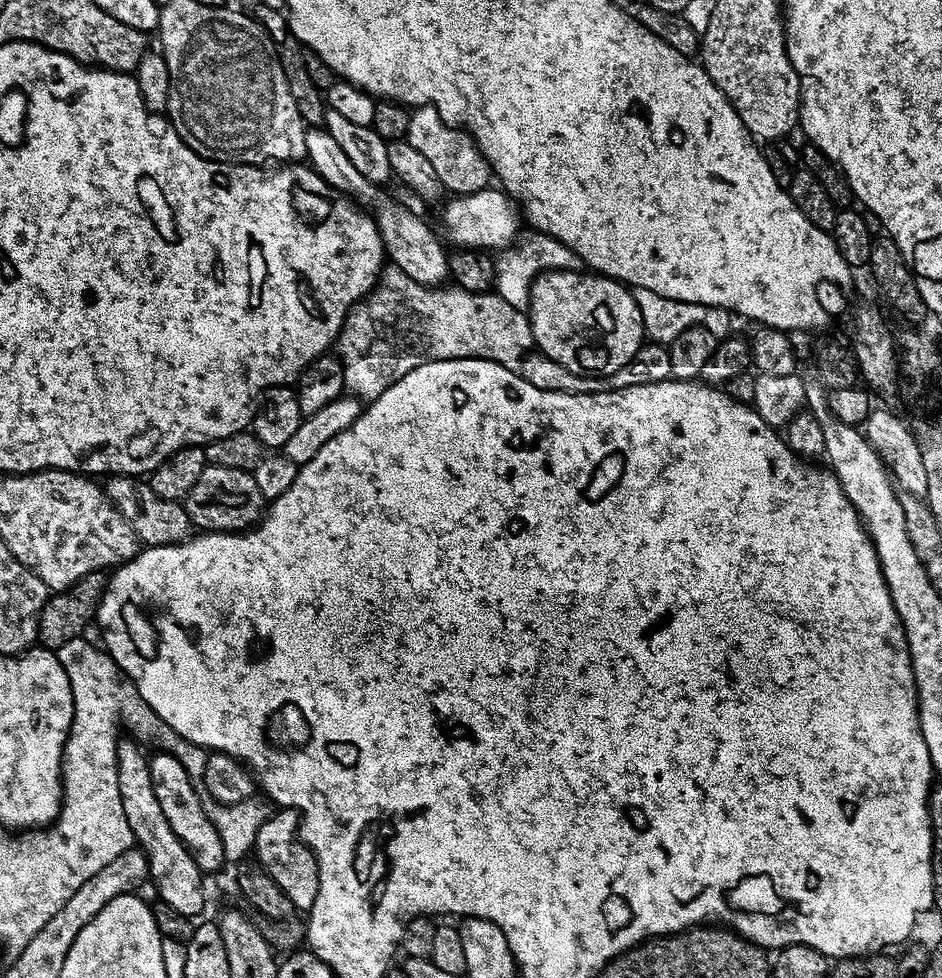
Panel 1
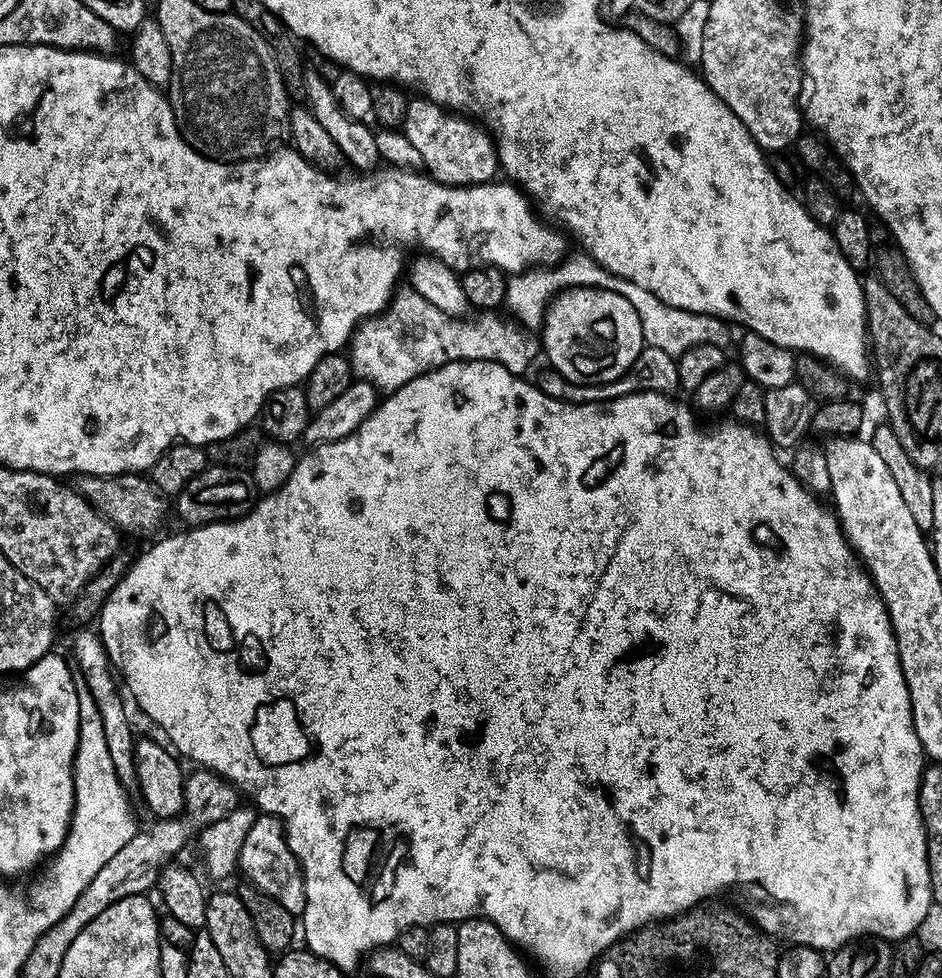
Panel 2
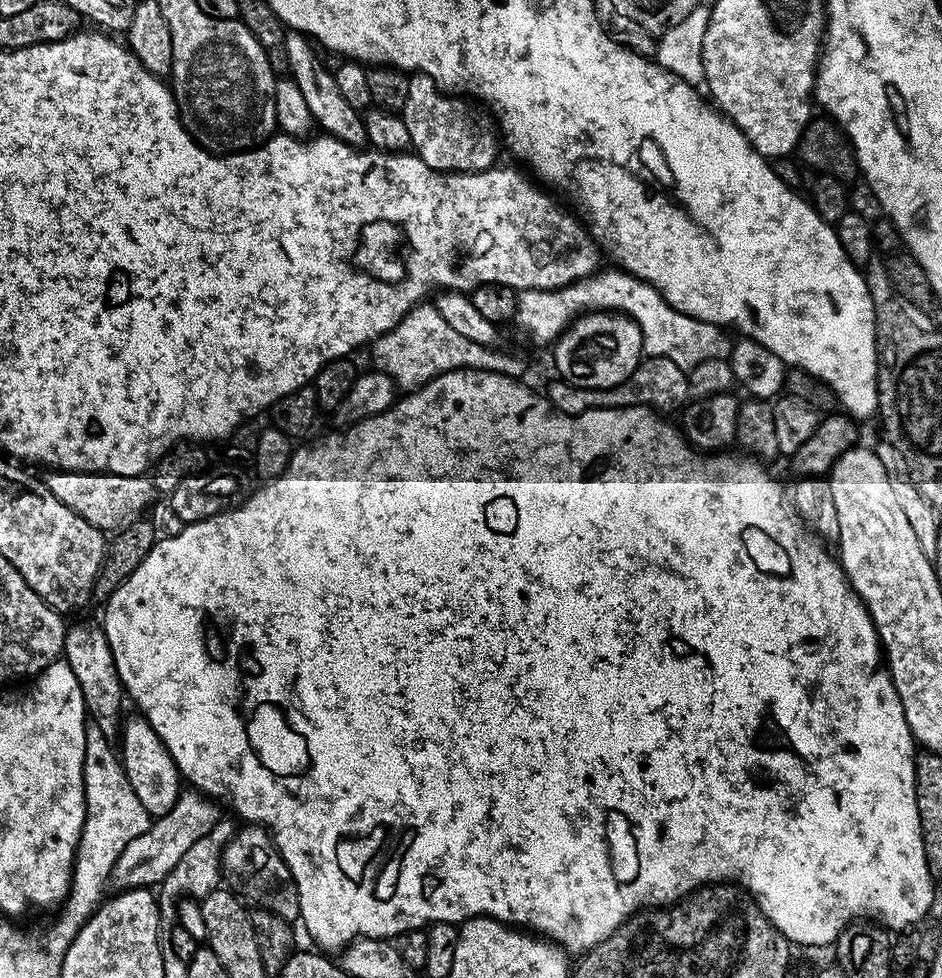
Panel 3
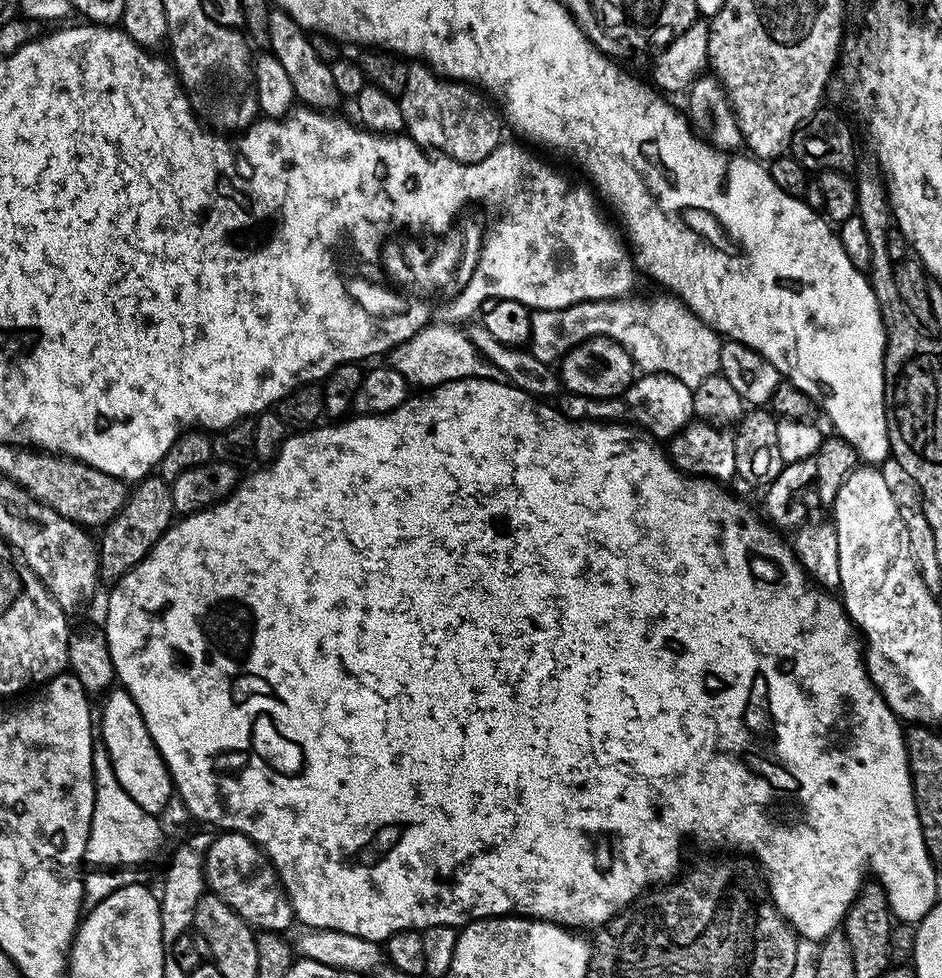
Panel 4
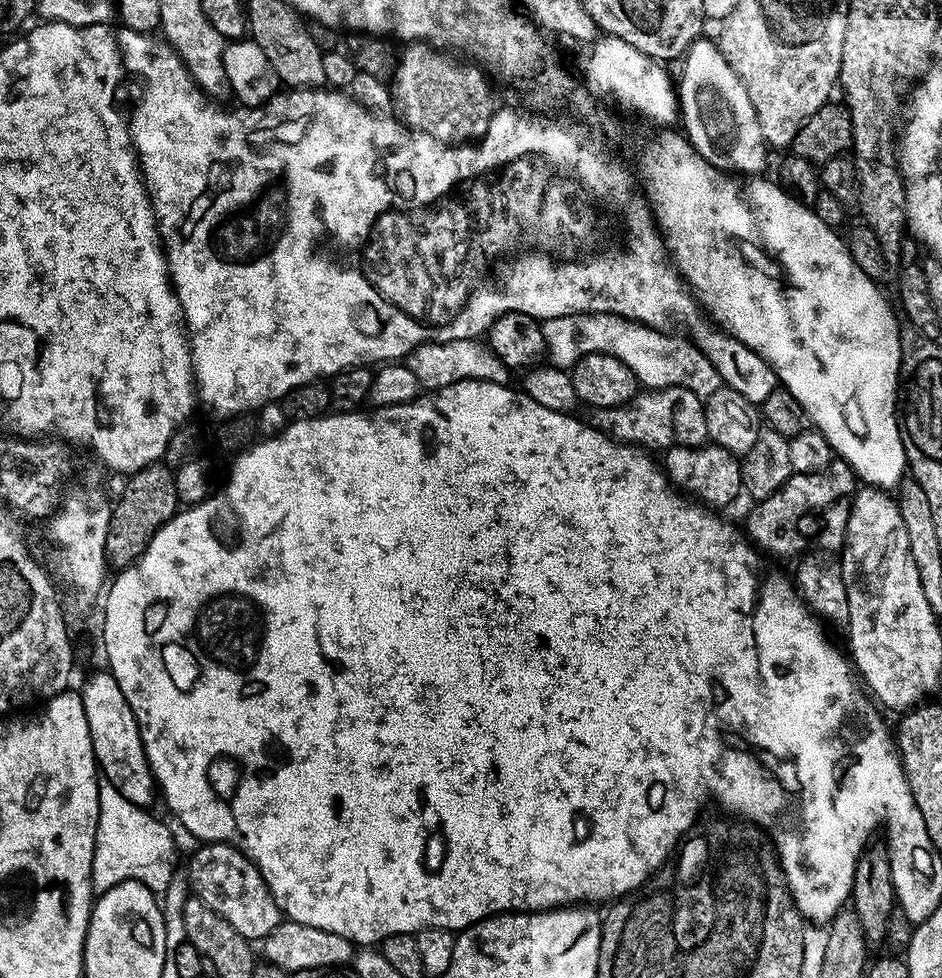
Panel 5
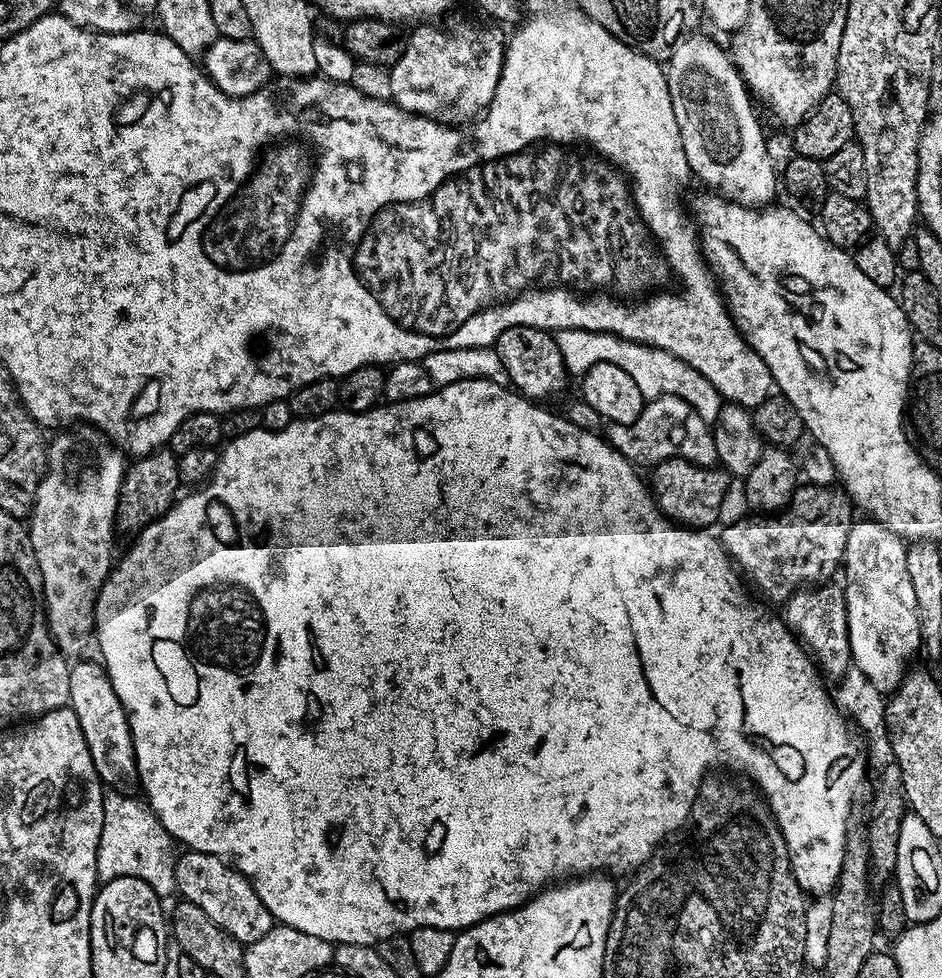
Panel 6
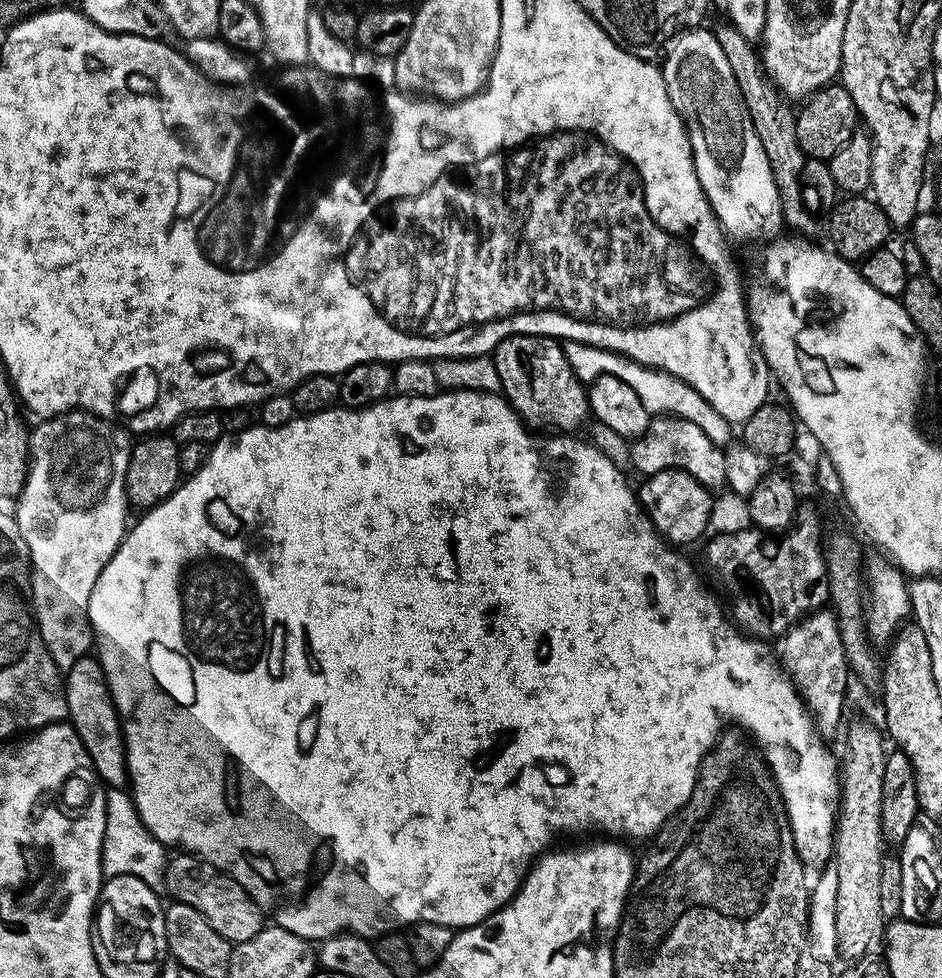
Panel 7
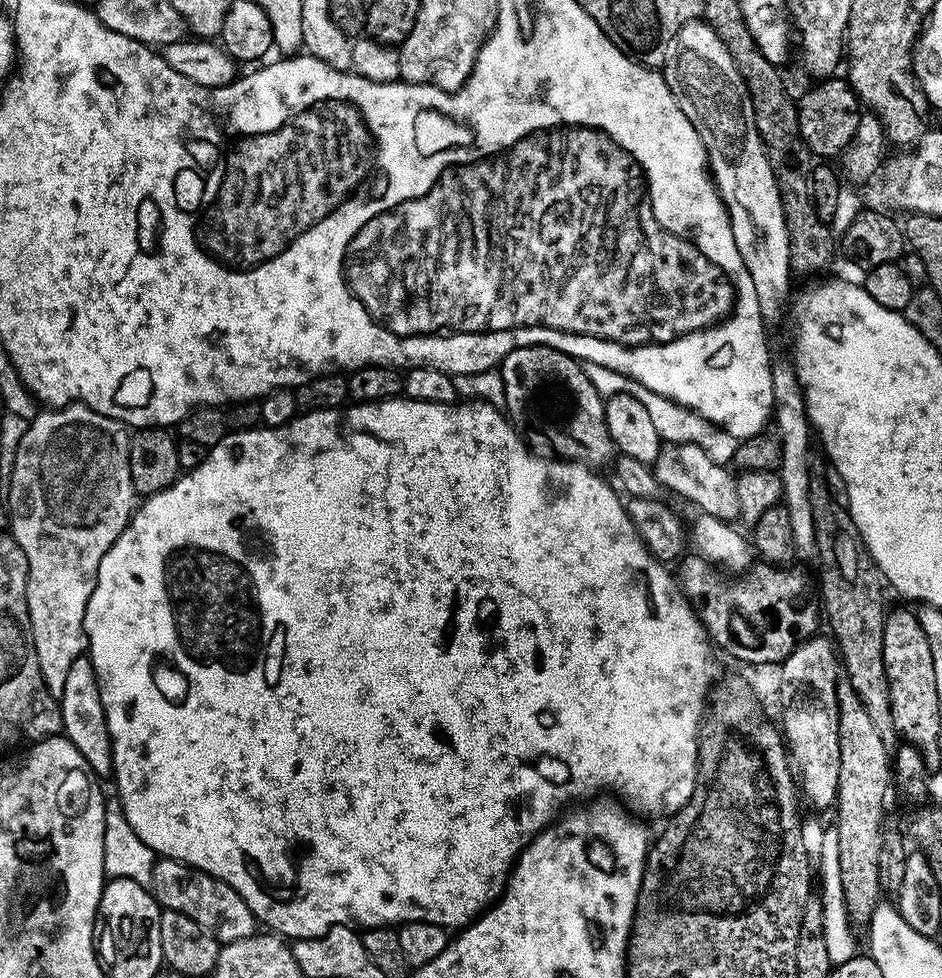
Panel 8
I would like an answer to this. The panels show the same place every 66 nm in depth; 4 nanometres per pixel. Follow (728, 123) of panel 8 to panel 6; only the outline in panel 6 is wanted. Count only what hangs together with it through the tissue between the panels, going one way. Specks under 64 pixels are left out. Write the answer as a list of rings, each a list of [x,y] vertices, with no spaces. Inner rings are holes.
[[[689,34],[672,49],[666,60],[668,93],[674,106],[674,122],[678,122],[678,134],[682,138],[682,150],[686,154],[688,171],[705,184],[705,189],[719,194],[725,200],[749,206],[768,206],[778,188],[778,168],[768,157],[768,144],[760,129],[760,120],[752,109],[753,97],[748,85],[740,77],[740,71],[732,63],[732,57],[724,52],[708,36]]]

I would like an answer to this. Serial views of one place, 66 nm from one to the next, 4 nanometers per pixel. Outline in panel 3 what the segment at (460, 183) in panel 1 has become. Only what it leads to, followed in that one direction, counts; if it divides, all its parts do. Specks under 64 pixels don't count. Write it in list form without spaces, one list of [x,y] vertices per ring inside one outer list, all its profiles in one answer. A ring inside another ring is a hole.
[[[412,74],[408,81],[410,91],[402,115],[410,130],[411,151],[426,166],[435,172],[484,172],[497,163],[496,151],[502,144],[493,117],[483,107],[441,92],[428,76]]]

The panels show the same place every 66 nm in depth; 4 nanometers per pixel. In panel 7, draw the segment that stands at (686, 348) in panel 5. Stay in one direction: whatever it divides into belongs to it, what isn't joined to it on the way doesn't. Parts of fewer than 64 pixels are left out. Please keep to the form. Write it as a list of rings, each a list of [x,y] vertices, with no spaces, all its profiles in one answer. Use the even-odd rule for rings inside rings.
[[[565,343],[564,353],[574,374],[585,386],[591,386],[595,380],[603,376],[613,376],[626,382],[626,386],[630,386],[630,390],[634,390],[634,394],[642,398],[642,406],[646,406],[649,414],[667,414],[694,422],[694,426],[698,426],[698,430],[702,430],[702,434],[706,434],[710,442],[721,446],[727,445],[733,439],[733,425],[729,424],[726,418],[722,418],[722,414],[718,414],[718,410],[714,410],[714,406],[710,406],[710,402],[706,402],[706,398],[702,398],[702,394],[698,394],[698,390],[694,390],[694,386],[690,386],[685,380],[658,368],[648,368],[644,364],[634,362],[628,356],[619,356],[617,352],[595,348],[589,344]]]

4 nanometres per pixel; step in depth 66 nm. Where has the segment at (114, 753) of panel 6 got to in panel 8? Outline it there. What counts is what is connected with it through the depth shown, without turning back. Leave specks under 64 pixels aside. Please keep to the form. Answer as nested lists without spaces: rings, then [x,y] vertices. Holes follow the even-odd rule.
[[[87,655],[79,656],[74,666],[70,666],[70,678],[66,678],[66,686],[63,692],[59,693],[58,707],[64,723],[63,735],[67,736],[70,742],[74,742],[74,746],[78,746],[78,754],[86,758],[86,762],[97,777],[111,777],[112,739],[106,726],[106,714],[102,710],[102,698],[94,674],[94,666]]]

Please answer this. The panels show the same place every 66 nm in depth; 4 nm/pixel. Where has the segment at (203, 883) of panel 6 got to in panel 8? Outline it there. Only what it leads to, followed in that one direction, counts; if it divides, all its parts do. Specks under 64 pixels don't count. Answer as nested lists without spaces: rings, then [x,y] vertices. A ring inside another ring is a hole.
[[[157,859],[153,866],[153,880],[150,887],[161,909],[178,910],[186,918],[194,918],[198,926],[206,929],[221,945],[238,942],[242,938],[257,935],[258,921],[256,915],[242,902],[242,894],[234,890],[225,880],[214,878],[200,868],[192,868],[177,860]]]

